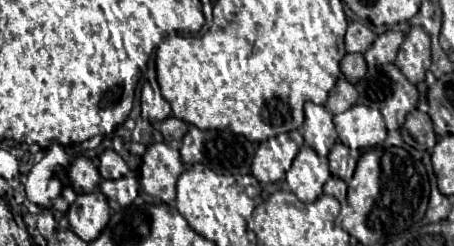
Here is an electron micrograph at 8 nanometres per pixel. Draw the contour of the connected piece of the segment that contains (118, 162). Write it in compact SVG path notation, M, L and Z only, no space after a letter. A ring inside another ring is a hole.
M106 149L100 155L100 175L102 179L120 179L128 175L128 165L114 149Z

